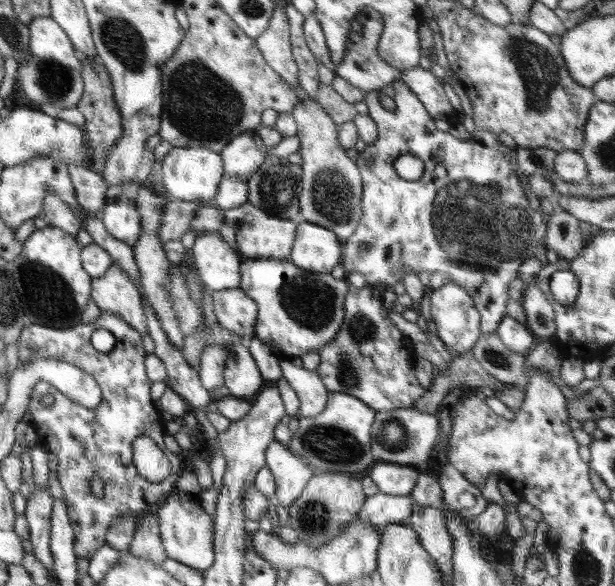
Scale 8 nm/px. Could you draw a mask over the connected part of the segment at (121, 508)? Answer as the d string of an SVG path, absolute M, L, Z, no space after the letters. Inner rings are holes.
M101 313L93 323L71 326L62 330L30 323L22 329L18 338L19 364L37 358L52 357L72 363L92 375L102 391L102 400L97 407L89 409L71 401L54 384L39 381L31 393L28 407L33 415L31 424L43 447L57 455L57 477L63 489L71 526L75 529L75 555L91 560L94 553L106 544L109 527L123 519L123 515L138 519L143 514L156 510L177 489L177 479L183 472L185 461L179 454L170 452L164 444L166 416L158 412L151 399L152 382L144 364L147 352L142 344L142 335L133 326L115 317L113 313ZM96 329L113 333L116 344L111 351L97 351L90 342ZM51 395L54 402L45 407L40 399ZM139 436L150 437L163 450L171 463L169 475L151 483L139 475L133 463L132 443ZM93 477L103 479L103 497L96 497L89 486Z

